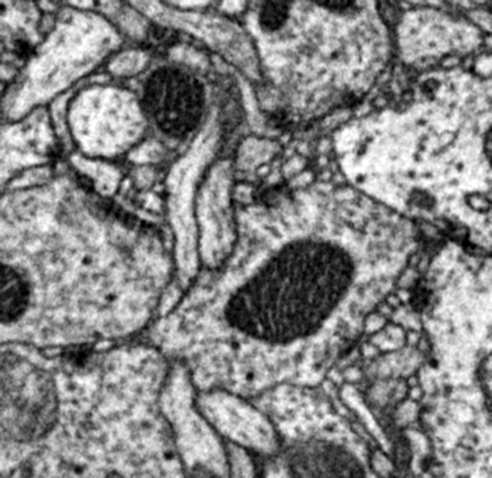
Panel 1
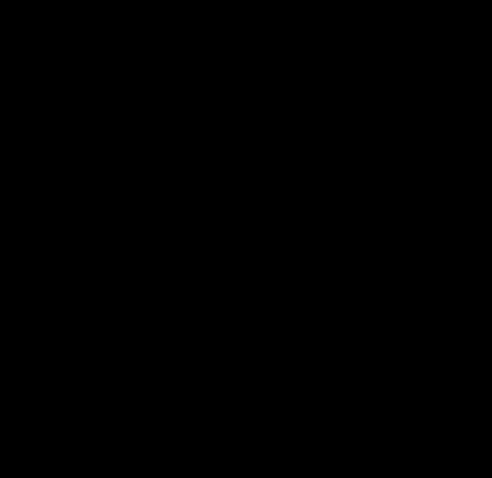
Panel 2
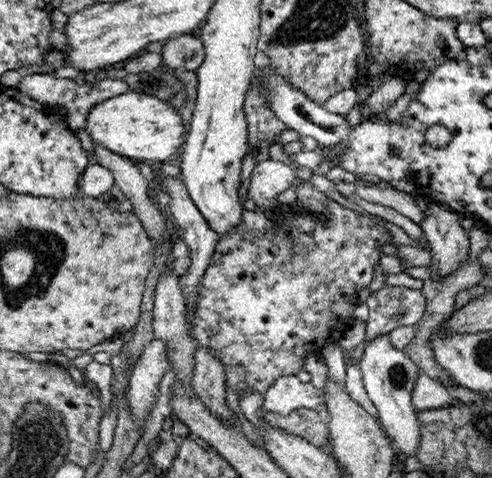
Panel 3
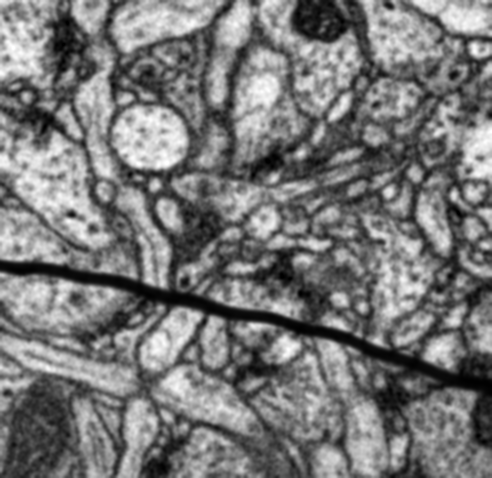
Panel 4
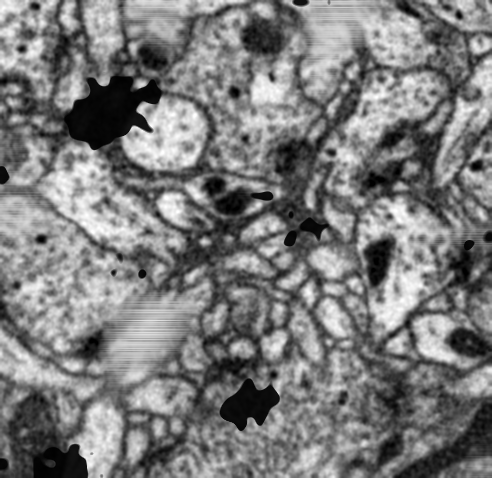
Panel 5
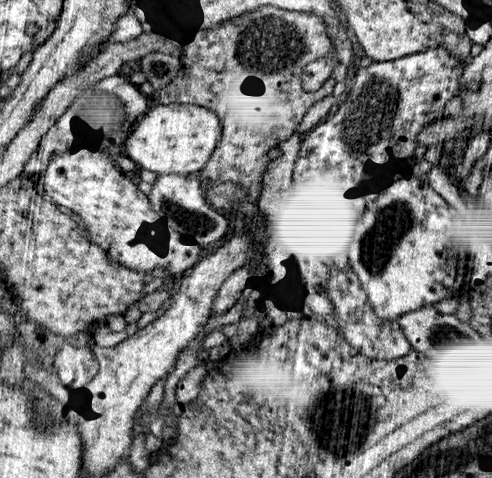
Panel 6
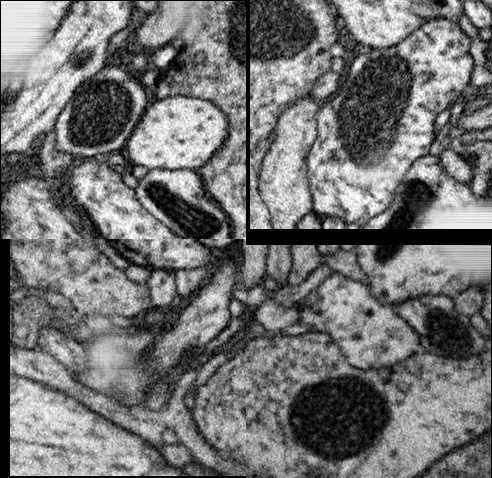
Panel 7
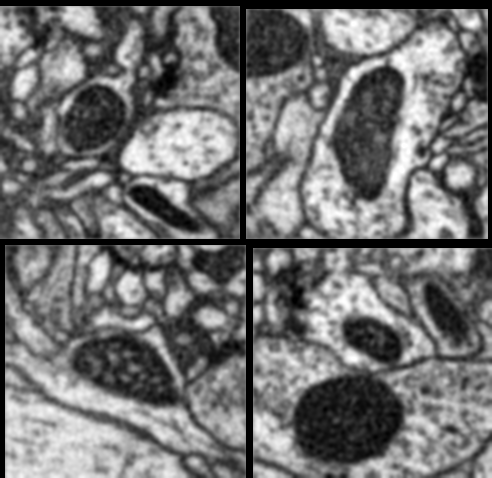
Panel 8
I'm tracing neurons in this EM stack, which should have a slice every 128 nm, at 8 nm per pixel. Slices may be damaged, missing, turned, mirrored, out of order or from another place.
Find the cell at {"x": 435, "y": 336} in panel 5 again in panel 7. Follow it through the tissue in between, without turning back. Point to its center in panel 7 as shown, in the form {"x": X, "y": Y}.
{"x": 441, "y": 329}

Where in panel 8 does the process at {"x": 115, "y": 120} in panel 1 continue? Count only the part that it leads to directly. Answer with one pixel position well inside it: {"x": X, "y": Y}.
{"x": 188, "y": 145}

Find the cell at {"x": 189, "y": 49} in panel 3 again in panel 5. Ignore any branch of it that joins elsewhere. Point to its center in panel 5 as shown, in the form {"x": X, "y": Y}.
{"x": 169, "y": 29}

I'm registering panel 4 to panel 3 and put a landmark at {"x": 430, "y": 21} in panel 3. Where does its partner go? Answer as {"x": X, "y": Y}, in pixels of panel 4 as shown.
{"x": 442, "y": 34}

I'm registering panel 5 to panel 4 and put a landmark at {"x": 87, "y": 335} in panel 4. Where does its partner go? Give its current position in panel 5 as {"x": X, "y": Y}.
{"x": 82, "y": 350}

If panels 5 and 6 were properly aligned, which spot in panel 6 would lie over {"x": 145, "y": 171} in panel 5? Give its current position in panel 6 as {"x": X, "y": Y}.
{"x": 146, "y": 170}

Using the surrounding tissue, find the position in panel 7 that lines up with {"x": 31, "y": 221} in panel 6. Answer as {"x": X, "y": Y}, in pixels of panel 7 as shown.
{"x": 32, "y": 230}

